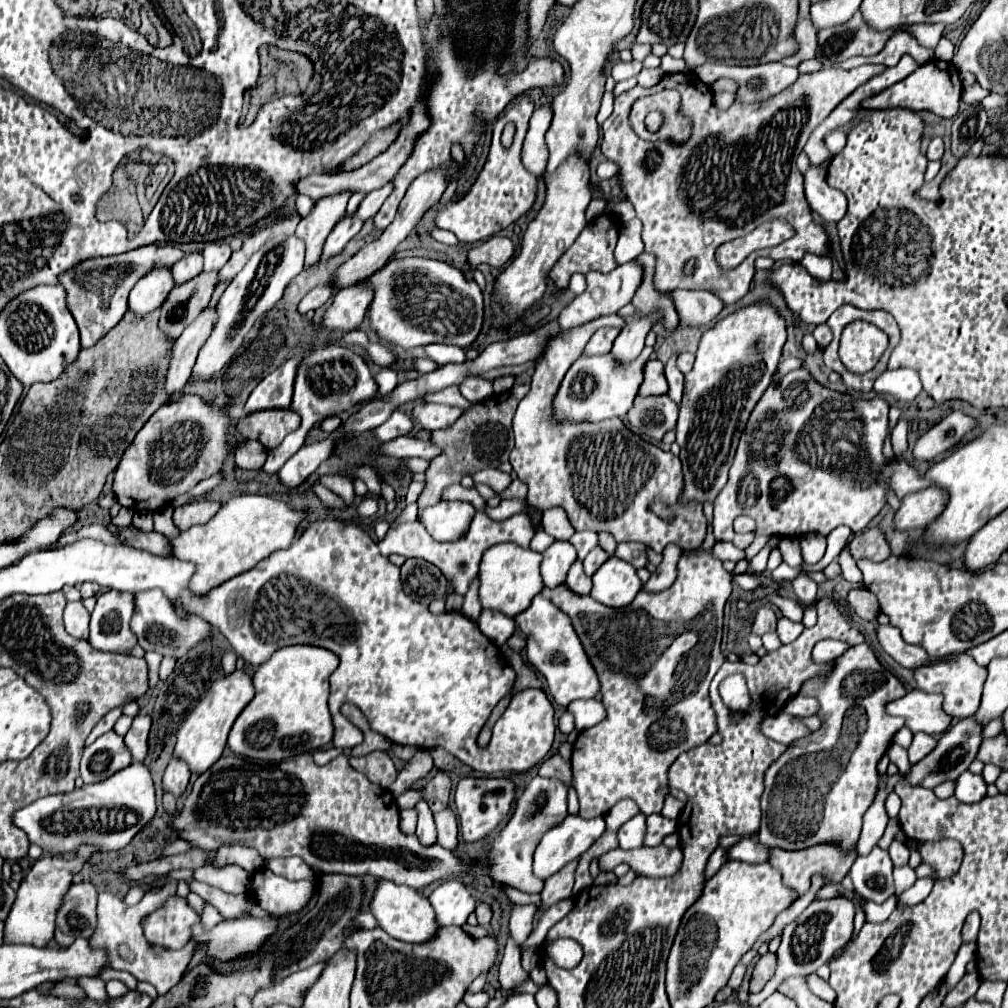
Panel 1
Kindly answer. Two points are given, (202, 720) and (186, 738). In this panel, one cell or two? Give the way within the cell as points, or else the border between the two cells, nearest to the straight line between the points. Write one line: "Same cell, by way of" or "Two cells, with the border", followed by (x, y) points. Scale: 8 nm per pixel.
Same cell, by way of (196, 731)

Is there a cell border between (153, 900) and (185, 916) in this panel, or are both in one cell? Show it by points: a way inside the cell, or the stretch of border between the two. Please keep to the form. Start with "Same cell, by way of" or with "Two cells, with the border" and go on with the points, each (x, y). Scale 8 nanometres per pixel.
Two cells, with the border (176, 895), (169, 897), (169, 900), (160, 909), (146, 916), (146, 919), (143, 921), (144, 934), (149, 943), (170, 950), (182, 949), (189, 943)

